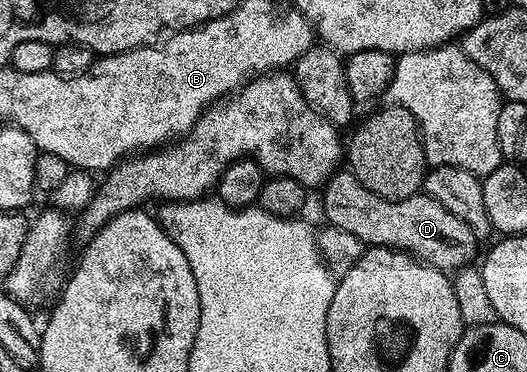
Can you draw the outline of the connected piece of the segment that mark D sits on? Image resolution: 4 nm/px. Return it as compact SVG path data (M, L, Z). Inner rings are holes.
M350 171L335 172L330 181L322 186L322 193L323 213L327 216L326 224L335 225L341 231L349 231L353 235L357 235L357 239L361 239L364 246L398 249L411 254L415 260L423 262L424 265L432 265L434 269L444 271L461 269L464 265L472 264L476 260L474 257L477 238L474 231L465 223L461 223L461 219L457 219L455 215L445 211L445 207L441 207L441 203L437 203L432 197L416 195L400 201L390 201L369 191L369 187L360 183Z

